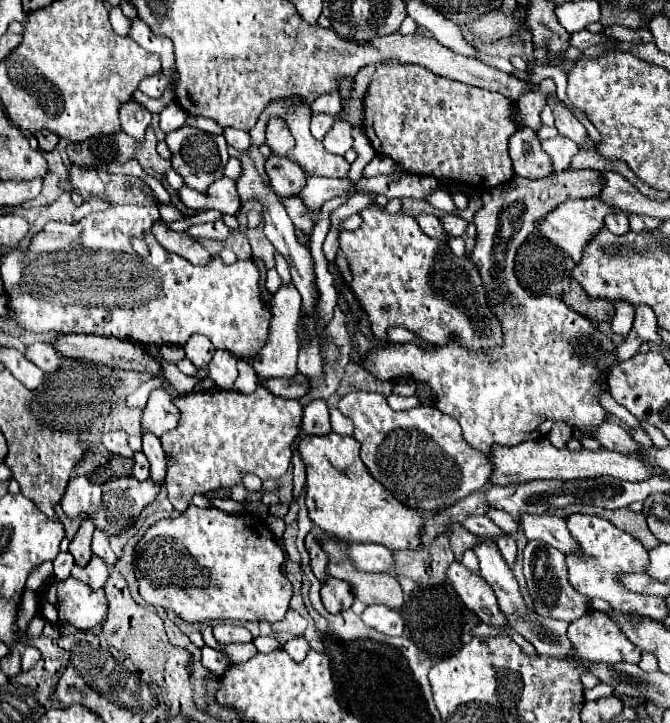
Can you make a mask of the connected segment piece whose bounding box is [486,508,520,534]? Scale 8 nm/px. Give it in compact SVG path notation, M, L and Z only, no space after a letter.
M490 508L490 510L486 510L486 516L502 530L502 532L506 532L506 534L514 534L520 526L518 526L518 522L514 522L514 518L510 518L510 514L506 514L506 510L494 510L494 508Z

